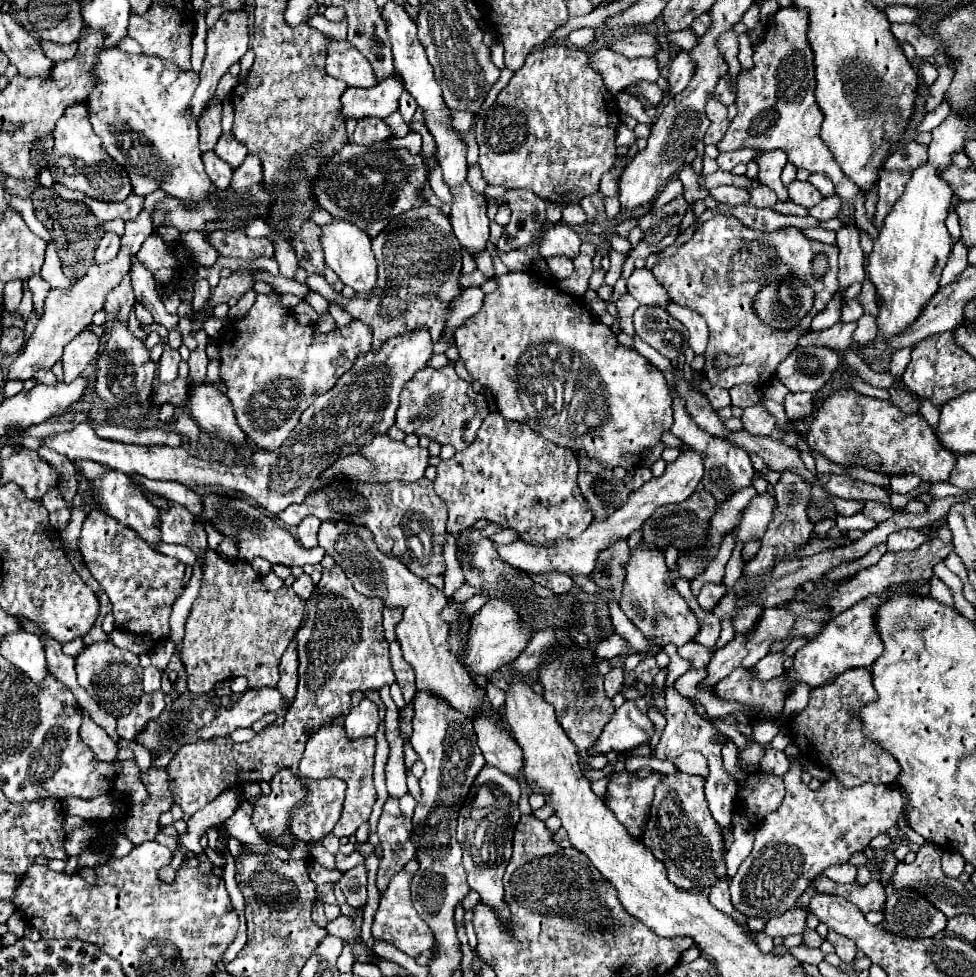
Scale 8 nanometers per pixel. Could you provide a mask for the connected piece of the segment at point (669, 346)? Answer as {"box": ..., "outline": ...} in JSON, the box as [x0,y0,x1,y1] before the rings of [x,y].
{"box":[634,306,688,360],"outline":[[[640,306],[634,312],[636,334],[668,360],[676,360],[688,348],[686,326],[664,308]]]}

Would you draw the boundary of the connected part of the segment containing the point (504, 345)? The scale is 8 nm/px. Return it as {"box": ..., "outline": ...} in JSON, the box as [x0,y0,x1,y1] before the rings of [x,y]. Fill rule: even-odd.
{"box":[454,272,672,470],"outline":[[[506,272],[502,276],[496,278],[498,280],[498,288],[492,294],[486,294],[484,306],[482,310],[468,318],[456,332],[454,332],[454,344],[460,350],[460,360],[464,362],[466,370],[470,372],[470,376],[474,380],[478,380],[480,384],[488,386],[494,394],[496,406],[500,410],[500,414],[506,420],[516,420],[516,422],[524,422],[528,424],[534,432],[538,432],[540,436],[544,436],[546,440],[558,444],[558,446],[566,446],[570,448],[574,454],[578,452],[586,452],[588,458],[596,460],[598,464],[602,464],[604,468],[616,468],[622,466],[624,470],[632,470],[634,466],[638,466],[642,462],[644,450],[656,446],[662,438],[664,432],[670,430],[672,426],[672,394],[666,382],[666,376],[660,374],[660,370],[656,366],[652,366],[646,358],[642,358],[636,350],[626,348],[618,342],[616,334],[602,322],[596,322],[592,318],[592,314],[588,312],[588,308],[584,308],[584,304],[578,300],[578,296],[560,292],[558,288],[554,288],[550,282],[546,282],[546,278],[536,276],[534,272]]]}

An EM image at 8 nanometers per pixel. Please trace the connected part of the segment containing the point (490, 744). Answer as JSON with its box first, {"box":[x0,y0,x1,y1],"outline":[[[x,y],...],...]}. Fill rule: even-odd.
{"box":[474,712,524,778],"outline":[[[484,712],[474,718],[474,730],[486,764],[492,764],[500,772],[516,778],[524,766],[524,756],[520,746],[516,746],[514,738],[508,734],[508,730],[496,724],[490,712]]]}

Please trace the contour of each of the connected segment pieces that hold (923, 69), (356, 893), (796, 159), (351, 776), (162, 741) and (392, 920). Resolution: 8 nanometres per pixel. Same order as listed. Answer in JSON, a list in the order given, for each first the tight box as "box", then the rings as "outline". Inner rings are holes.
[{"box":[918,60,938,86],"outline":[[[922,60],[922,62],[918,64],[918,72],[920,72],[920,76],[922,76],[922,82],[928,84],[928,86],[930,86],[930,84],[936,80],[936,76],[938,76],[934,64],[928,62],[928,60]]]},{"box":[338,864,366,908],"outline":[[[362,864],[344,872],[338,880],[338,886],[346,896],[346,904],[356,908],[362,908],[366,904],[366,868]]]},{"box":[716,8,876,238],"outline":[[[778,8],[774,16],[768,18],[762,40],[754,46],[754,66],[750,70],[740,70],[736,76],[736,108],[738,114],[730,122],[724,138],[716,144],[718,152],[732,152],[744,146],[766,150],[786,150],[788,160],[796,168],[826,174],[842,200],[854,206],[854,218],[858,228],[864,228],[872,238],[876,238],[874,224],[868,222],[864,212],[864,194],[860,188],[846,178],[840,170],[832,152],[824,146],[820,138],[822,112],[816,104],[816,66],[814,52],[808,42],[808,10],[806,8]]]},{"box":[298,724,376,836],"outline":[[[342,724],[322,726],[306,742],[306,750],[304,750],[304,756],[302,756],[300,766],[298,766],[300,774],[304,778],[310,778],[310,780],[322,780],[322,778],[336,776],[336,778],[344,780],[346,786],[348,786],[342,816],[332,830],[336,836],[352,836],[358,830],[358,826],[368,820],[368,816],[372,812],[372,806],[376,802],[376,790],[374,790],[374,784],[372,784],[374,748],[376,748],[374,738],[348,740]]]},{"box":[134,688,284,754],"outline":[[[260,688],[260,690],[246,690],[240,700],[234,702],[234,706],[224,708],[220,704],[220,698],[212,692],[208,694],[180,694],[180,698],[172,700],[170,710],[164,710],[158,720],[152,720],[140,736],[134,738],[136,744],[142,744],[152,754],[164,754],[164,752],[176,752],[180,746],[196,740],[210,740],[214,736],[226,736],[232,730],[240,726],[252,726],[258,718],[262,718],[266,712],[276,712],[278,716],[284,714],[282,698],[276,688]]]},{"box":[372,870,432,958],"outline":[[[400,870],[396,876],[392,876],[388,888],[380,896],[380,904],[378,904],[378,910],[374,916],[374,924],[372,924],[372,936],[388,940],[398,950],[416,958],[424,950],[432,948],[432,930],[428,930],[428,924],[416,914],[416,910],[412,906],[410,880],[412,880],[412,874],[408,874],[406,870]]]}]

